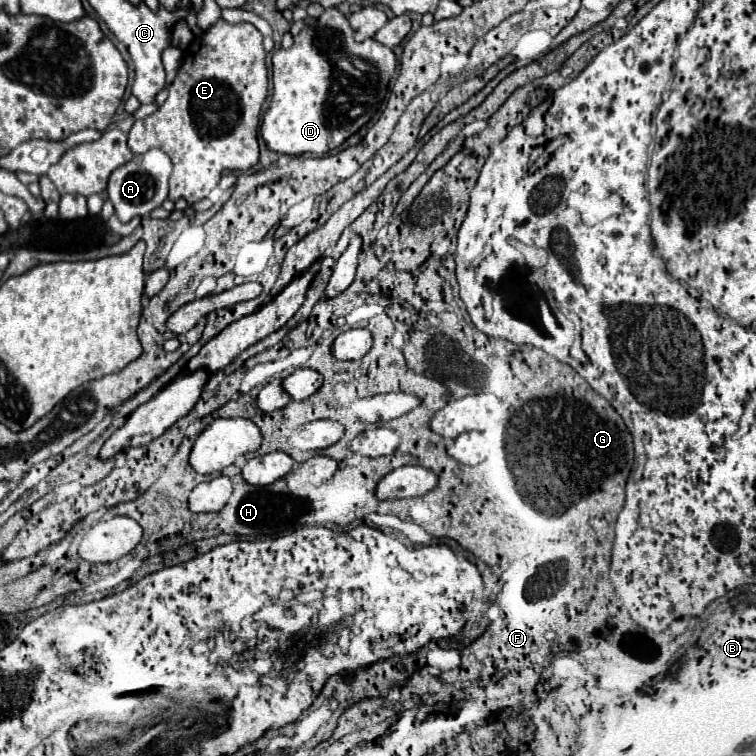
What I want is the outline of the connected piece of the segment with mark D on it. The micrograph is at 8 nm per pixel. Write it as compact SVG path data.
M330 7L294 37L294 45L290 49L278 49L272 55L274 91L270 107L262 117L260 135L264 137L268 149L272 149L274 153L322 155L326 151L332 151L340 147L350 135L354 135L362 125L366 125L372 119L372 115L380 109L394 71L396 55L392 53L392 49L380 45L374 39L356 43L354 31L346 15L340 13L336 7Z

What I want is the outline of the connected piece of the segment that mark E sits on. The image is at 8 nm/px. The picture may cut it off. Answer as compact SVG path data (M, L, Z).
M218 19L206 33L194 37L194 41L190 43L190 47L184 51L184 63L182 63L182 67L178 69L178 75L176 75L176 79L174 79L172 85L170 85L170 95L168 95L168 99L166 99L152 115L148 115L146 119L140 119L140 121L136 121L136 123L132 125L132 129L130 129L130 133L128 133L128 147L130 147L136 155L142 155L142 153L146 153L146 151L152 149L152 147L158 147L158 149L162 149L164 153L170 155L174 169L172 169L172 175L170 175L170 195L168 195L168 197L170 197L172 201L184 199L188 205L192 205L192 203L196 203L196 201L208 197L208 193L218 185L218 181L220 181L220 177L222 177L224 171L246 171L246 169L254 167L254 165L258 163L258 157L260 157L260 149L258 149L260 109L262 109L262 103L264 103L264 99L266 99L266 95L268 95L268 71L266 71L264 59L266 59L266 51L264 51L264 47L262 47L262 35L260 35L260 31L258 31L252 23L234 23L234 25L230 25L230 23L226 23L224 19Z

